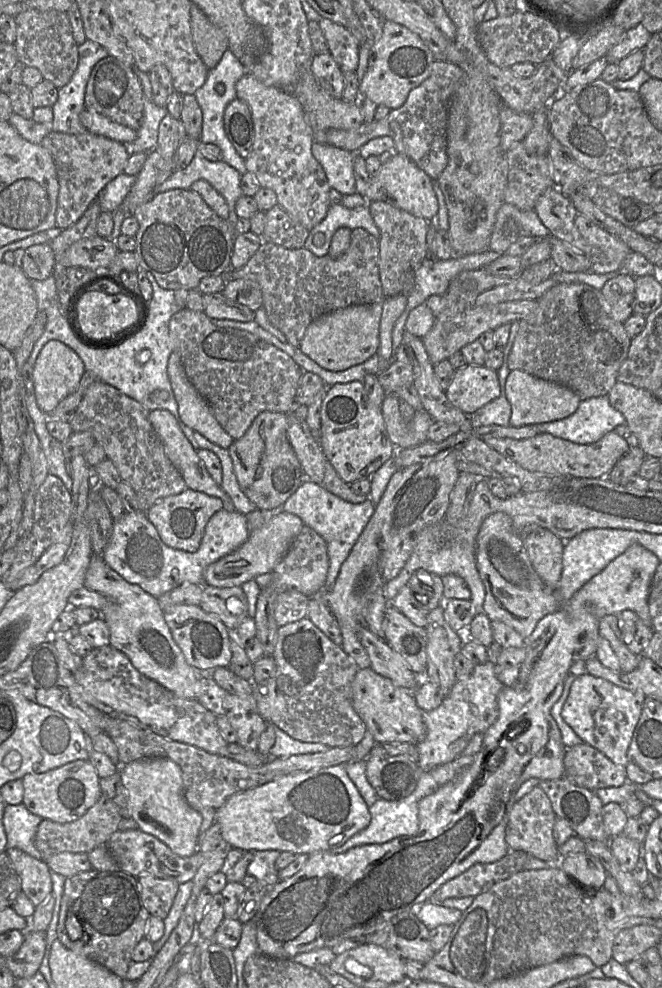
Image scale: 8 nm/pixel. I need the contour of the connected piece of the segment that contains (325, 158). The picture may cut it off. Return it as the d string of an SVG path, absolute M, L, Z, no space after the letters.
M313 142L311 152L322 166L331 189L342 195L358 193L353 170L353 156L356 152L318 142Z

